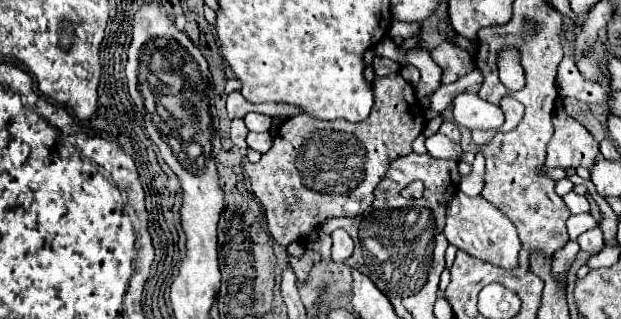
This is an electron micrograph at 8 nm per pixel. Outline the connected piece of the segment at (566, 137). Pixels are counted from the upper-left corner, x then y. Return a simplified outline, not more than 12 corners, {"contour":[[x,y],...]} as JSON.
{"contour":[[563,109],[547,167],[591,167],[599,155],[593,135]]}

